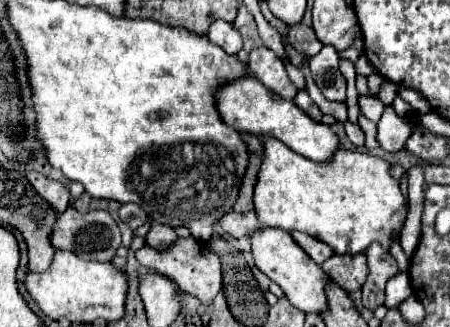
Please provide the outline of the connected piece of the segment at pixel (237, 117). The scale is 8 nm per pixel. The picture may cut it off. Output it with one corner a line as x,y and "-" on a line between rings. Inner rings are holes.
243,76
223,84
221,90
215,92
215,104
221,114
221,120
235,128
237,132
251,132
255,136
273,136
285,142
293,152
307,156
309,160
329,160
331,154
337,150
339,140
329,130
327,124
311,120
303,110
295,106
293,100
285,100
269,92
255,76

